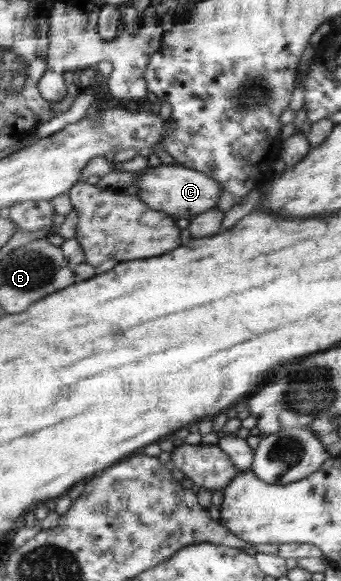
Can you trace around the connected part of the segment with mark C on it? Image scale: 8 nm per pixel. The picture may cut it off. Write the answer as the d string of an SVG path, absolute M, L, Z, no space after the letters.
M175 163L174 165L147 166L139 170L137 183L139 185L140 198L155 210L165 211L165 214L174 217L191 220L207 210L217 209L220 204L223 187L217 179L203 174L193 167L185 167Z

